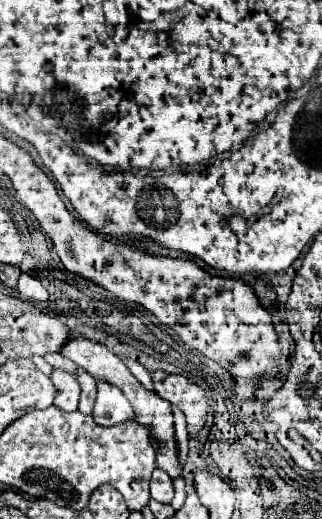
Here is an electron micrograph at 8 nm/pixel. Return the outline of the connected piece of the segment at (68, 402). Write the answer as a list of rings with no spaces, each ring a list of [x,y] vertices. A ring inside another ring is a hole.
[[[54,369],[50,379],[54,381],[54,385],[58,389],[58,393],[54,397],[54,405],[62,411],[76,411],[78,397],[80,397],[80,385],[78,385],[76,377],[62,371],[62,369]]]

